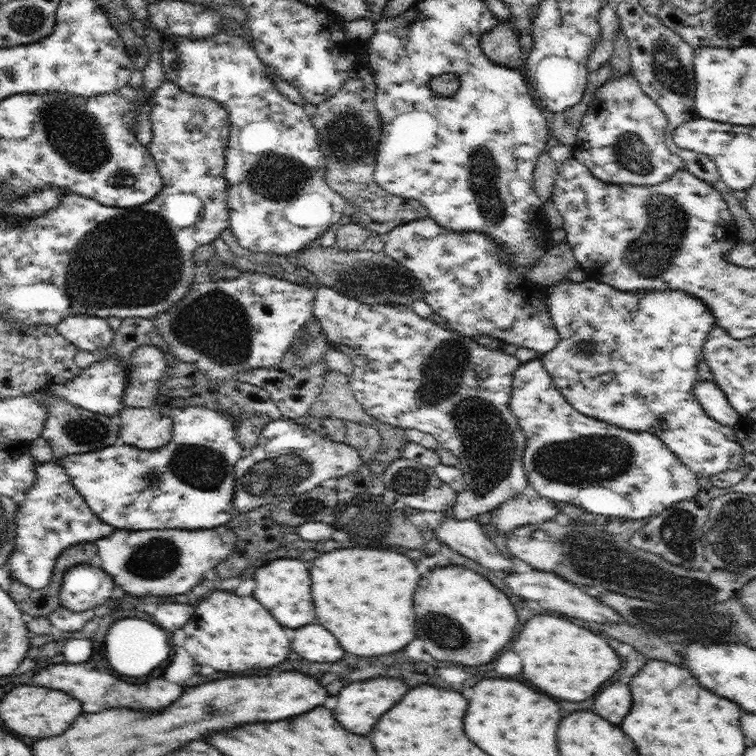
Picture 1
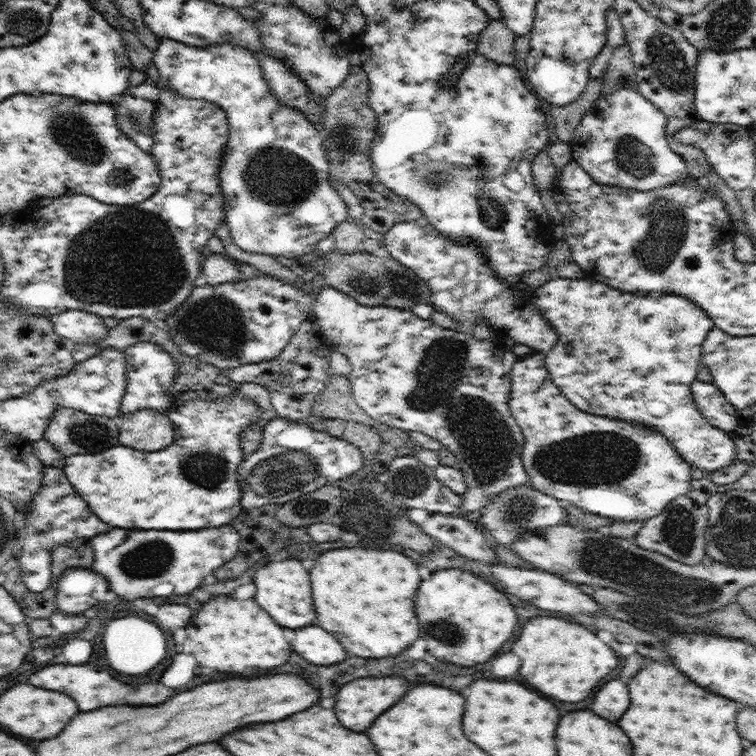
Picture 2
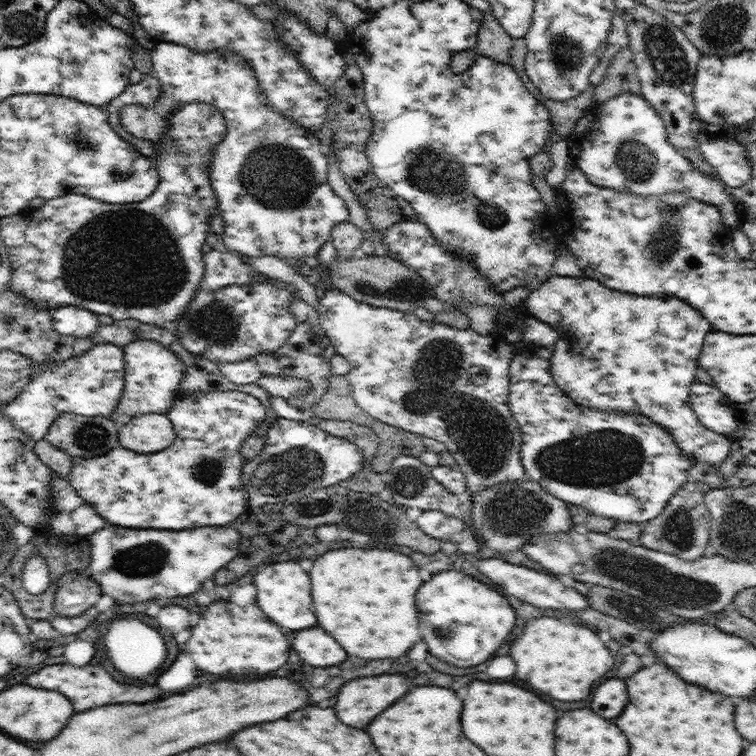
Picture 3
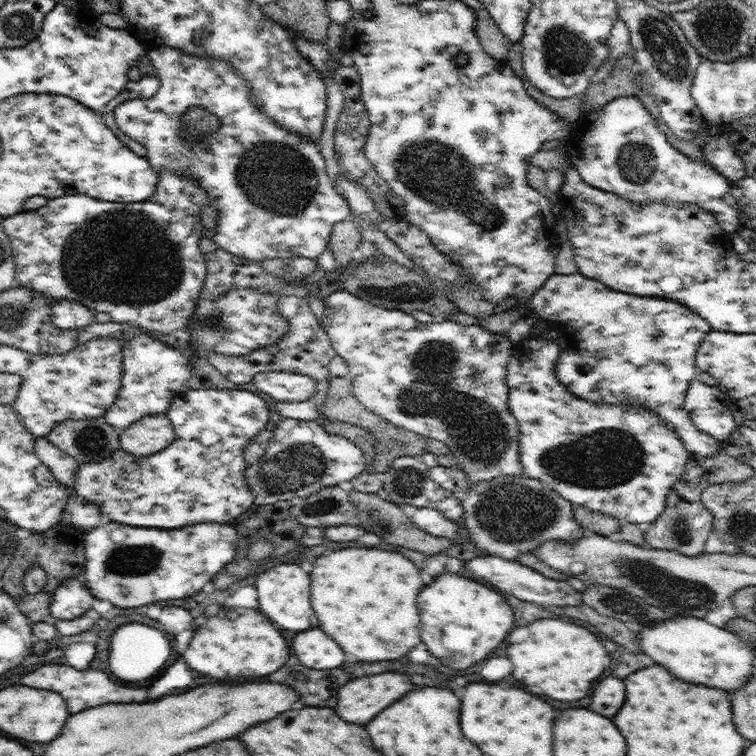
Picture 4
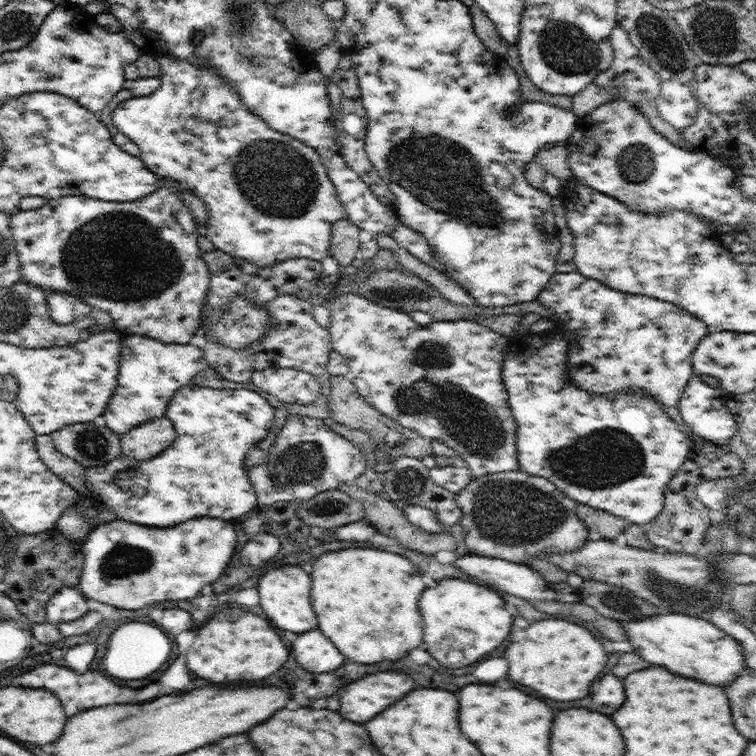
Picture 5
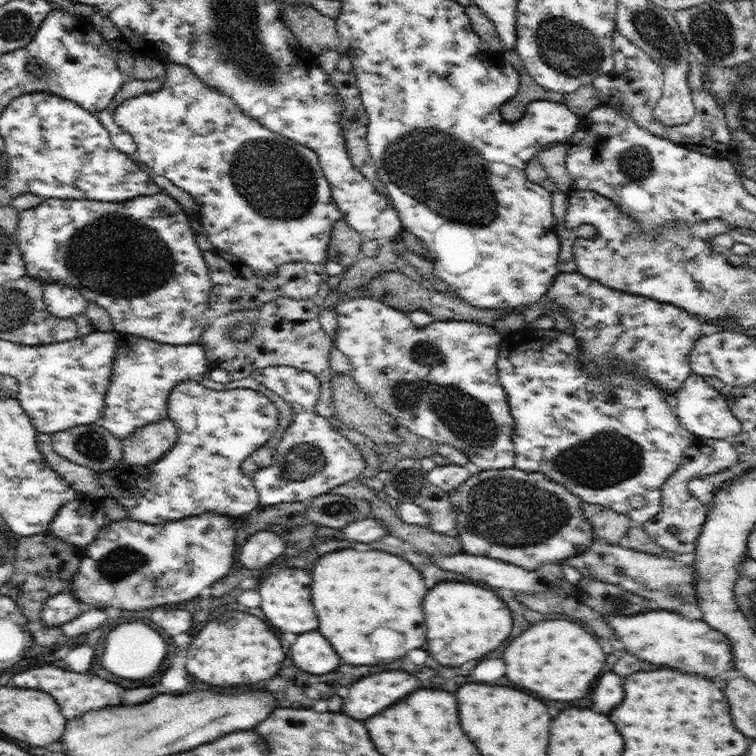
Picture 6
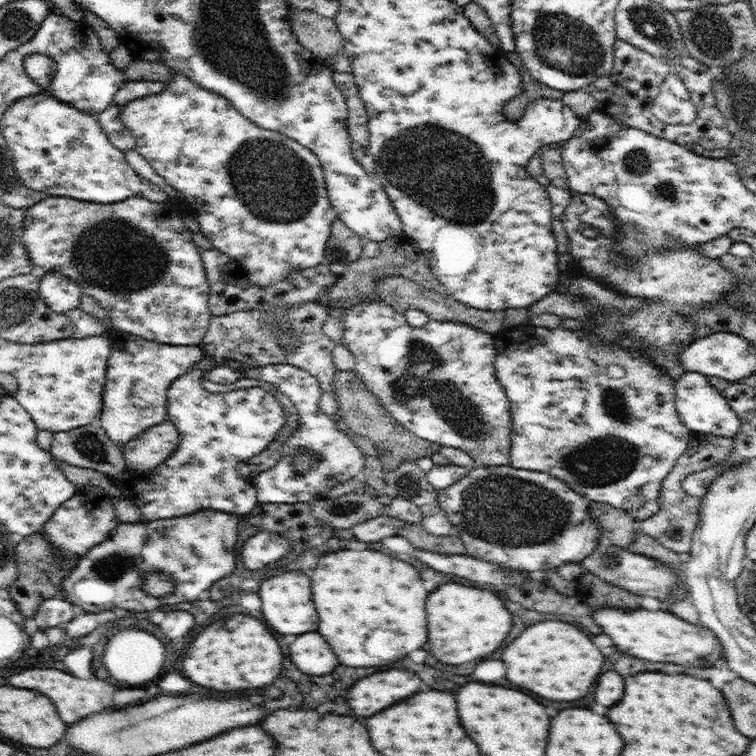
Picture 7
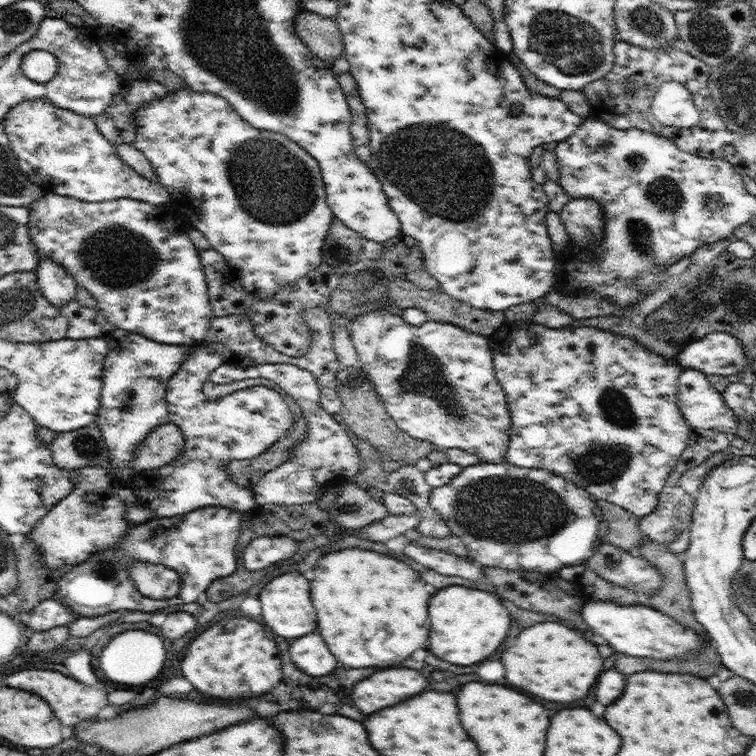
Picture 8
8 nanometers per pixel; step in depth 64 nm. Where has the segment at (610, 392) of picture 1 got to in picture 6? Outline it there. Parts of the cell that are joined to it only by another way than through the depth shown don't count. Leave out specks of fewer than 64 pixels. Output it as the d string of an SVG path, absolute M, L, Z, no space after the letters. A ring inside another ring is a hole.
M578 271L559 272L543 299L557 302L566 309L565 316L573 324L570 332L581 348L581 367L589 374L601 374L601 368L607 366L633 366L637 376L657 384L673 400L677 390L693 373L689 352L705 334L706 326L698 316L683 308L607 288Z

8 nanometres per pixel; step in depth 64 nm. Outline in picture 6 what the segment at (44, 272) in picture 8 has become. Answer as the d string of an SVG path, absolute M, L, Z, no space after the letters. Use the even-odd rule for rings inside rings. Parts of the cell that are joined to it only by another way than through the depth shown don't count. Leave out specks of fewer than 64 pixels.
M43 283L43 299L48 312L60 318L74 318L85 312L88 300L76 291L62 283Z

